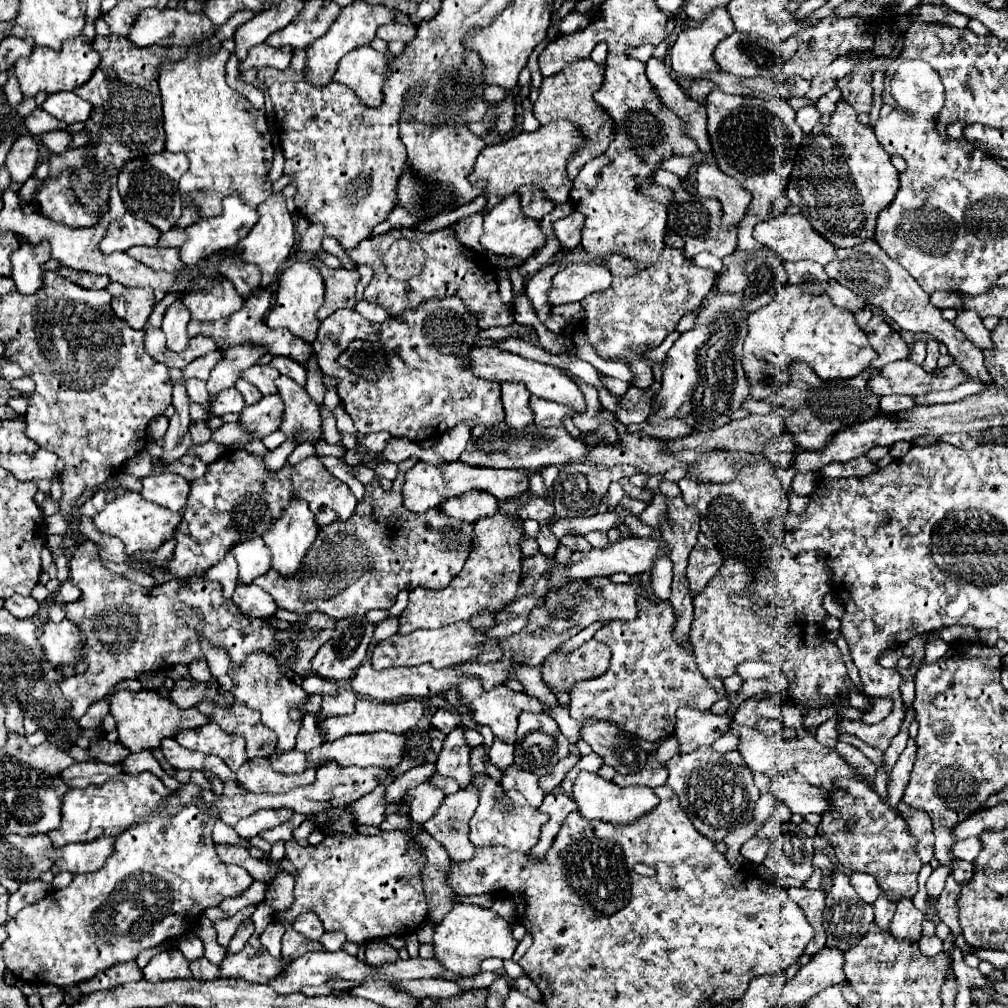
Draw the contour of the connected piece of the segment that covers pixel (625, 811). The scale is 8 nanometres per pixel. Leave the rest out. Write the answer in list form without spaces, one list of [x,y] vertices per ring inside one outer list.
[[[592,772],[578,774],[578,778],[574,782],[572,798],[576,800],[578,810],[586,820],[604,820],[610,824],[630,824],[632,820],[636,820],[636,818],[644,816],[646,812],[650,812],[652,808],[656,808],[658,800],[660,800],[652,788],[644,788],[644,786],[620,788],[614,782],[608,782],[602,776],[592,774]]]

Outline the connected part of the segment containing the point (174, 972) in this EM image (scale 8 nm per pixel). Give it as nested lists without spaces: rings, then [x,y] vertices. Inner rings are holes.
[[[170,948],[166,952],[156,954],[148,966],[144,968],[144,978],[148,982],[164,982],[164,980],[188,980],[190,974],[190,962],[184,958],[184,954],[178,948]]]

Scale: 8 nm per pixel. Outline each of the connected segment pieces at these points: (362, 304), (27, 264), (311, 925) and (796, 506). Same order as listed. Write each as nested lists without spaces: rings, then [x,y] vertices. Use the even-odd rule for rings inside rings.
[[[366,300],[356,302],[354,308],[356,308],[364,318],[368,318],[368,320],[372,320],[372,322],[382,322],[382,320],[388,320],[388,316],[390,316],[384,308],[380,308],[378,304],[370,304],[370,302],[366,302]]]
[[[28,244],[12,252],[12,280],[16,282],[18,292],[36,292],[42,286],[42,268],[40,264],[50,260],[48,244]]]
[[[306,912],[306,914],[300,914],[296,920],[294,920],[294,930],[312,938],[312,940],[320,940],[320,936],[324,934],[324,928],[320,924],[320,918],[312,912]]]
[[[793,492],[788,494],[788,498],[790,501],[789,512],[794,512],[794,514],[800,514],[808,506],[808,498],[802,498]]]

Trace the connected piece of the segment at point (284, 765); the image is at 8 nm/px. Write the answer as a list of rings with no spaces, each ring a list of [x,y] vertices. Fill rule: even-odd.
[[[298,750],[286,752],[284,756],[276,756],[276,752],[274,752],[274,756],[270,756],[270,764],[272,764],[272,768],[276,768],[276,772],[286,772],[286,774],[296,774],[296,772],[310,768],[306,754],[298,752]]]

